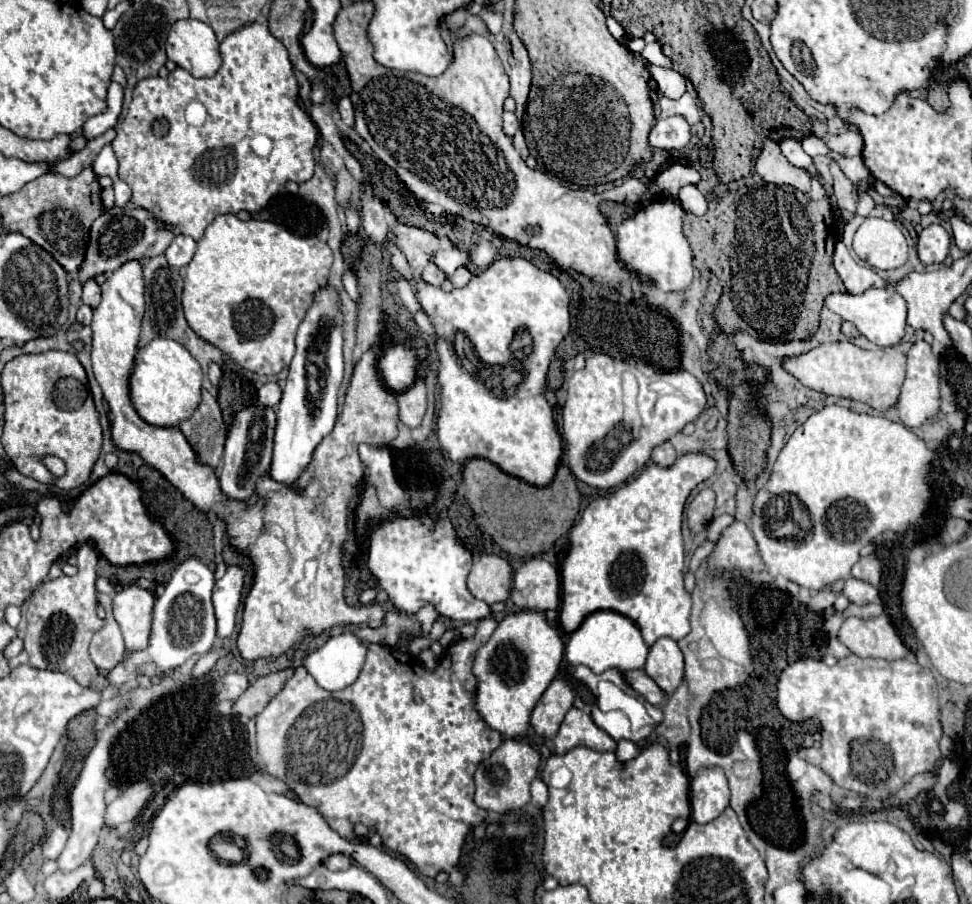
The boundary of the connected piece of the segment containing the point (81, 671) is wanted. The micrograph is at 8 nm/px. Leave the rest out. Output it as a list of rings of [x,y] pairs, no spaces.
[[[85,543],[77,552],[77,576],[59,576],[55,580],[43,582],[29,600],[27,608],[27,632],[25,632],[25,652],[29,654],[29,664],[41,670],[55,670],[73,676],[81,686],[89,686],[91,678],[97,674],[97,666],[89,658],[89,642],[97,630],[103,628],[105,620],[97,616],[97,596],[95,596],[95,564],[98,552]]]

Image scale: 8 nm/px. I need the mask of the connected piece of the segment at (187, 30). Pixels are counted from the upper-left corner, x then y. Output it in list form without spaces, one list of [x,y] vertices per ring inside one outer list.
[[[177,20],[167,36],[167,58],[193,76],[213,76],[221,66],[219,42],[213,30],[199,20]]]

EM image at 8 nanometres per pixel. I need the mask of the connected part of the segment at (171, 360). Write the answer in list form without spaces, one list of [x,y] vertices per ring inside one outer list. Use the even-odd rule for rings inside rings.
[[[155,338],[137,352],[131,374],[131,402],[137,414],[153,426],[179,426],[189,420],[201,404],[203,370],[199,362],[175,340]]]

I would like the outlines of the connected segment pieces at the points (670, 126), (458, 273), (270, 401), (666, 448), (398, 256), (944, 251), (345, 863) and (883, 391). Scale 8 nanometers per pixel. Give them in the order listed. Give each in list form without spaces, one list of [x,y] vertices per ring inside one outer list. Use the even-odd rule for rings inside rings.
[[[671,116],[665,120],[657,120],[653,130],[649,132],[649,144],[653,148],[663,150],[679,150],[689,142],[689,124],[681,116]]]
[[[457,268],[455,270],[455,274],[449,278],[451,282],[453,282],[453,286],[455,288],[463,288],[463,286],[467,286],[469,284],[469,280],[473,278],[473,274],[467,270],[467,268]]]
[[[267,382],[267,384],[261,386],[261,390],[259,390],[257,396],[259,396],[259,402],[263,406],[275,408],[279,404],[279,400],[281,400],[281,388],[279,388],[277,382]]]
[[[663,442],[663,444],[659,444],[659,446],[655,446],[653,448],[653,454],[651,454],[651,460],[655,462],[655,464],[659,464],[659,466],[671,466],[673,462],[675,462],[675,458],[677,458],[677,452],[675,452],[675,448],[671,446],[671,442]]]
[[[387,244],[385,248],[389,250],[389,264],[391,264],[399,274],[403,274],[407,280],[411,280],[411,268],[409,268],[403,252],[401,252],[395,244]]]
[[[931,224],[919,234],[917,254],[923,264],[941,264],[949,254],[951,236],[941,224]]]
[[[331,854],[327,860],[327,868],[331,870],[345,870],[351,866],[351,858],[345,854]]]
[[[849,340],[835,344],[821,344],[809,350],[807,354],[785,360],[785,368],[807,388],[813,388],[823,394],[859,400],[875,410],[887,410],[895,406],[899,400],[905,376],[905,354],[912,345],[910,342],[901,342],[889,348],[863,350],[851,344]]]

